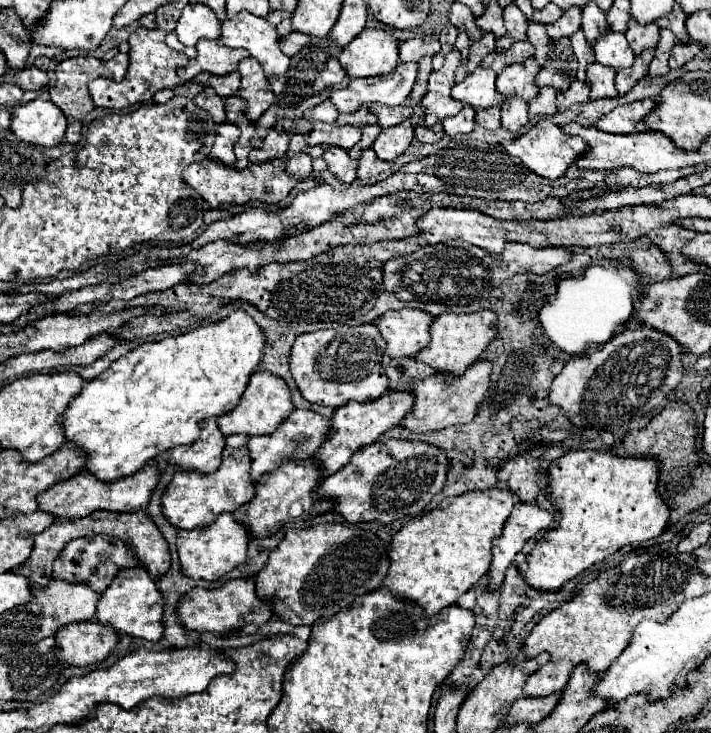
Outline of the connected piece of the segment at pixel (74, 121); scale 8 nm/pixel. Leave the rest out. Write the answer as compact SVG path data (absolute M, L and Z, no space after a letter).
M116 54L110 60L98 60L92 56L78 56L78 58L68 58L56 66L56 86L50 88L50 100L64 112L68 118L68 130L66 130L66 140L68 142L78 142L80 132L82 132L82 122L86 114L94 108L94 102L90 100L88 94L88 84L100 76L106 76L110 80L120 82L126 76L128 70L128 54Z

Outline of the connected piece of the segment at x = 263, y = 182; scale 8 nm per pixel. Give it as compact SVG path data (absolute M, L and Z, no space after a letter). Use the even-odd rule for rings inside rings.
M294 154L294 156L282 156L274 158L270 162L262 164L250 164L244 170L238 170L234 166L224 166L222 162L214 158L204 158L200 162L192 162L184 170L184 180L186 184L194 186L202 194L202 198L210 204L210 208L220 208L224 204L246 204L250 200L260 200L266 204L276 204L282 202L290 190L304 182L312 174L312 158L310 154Z

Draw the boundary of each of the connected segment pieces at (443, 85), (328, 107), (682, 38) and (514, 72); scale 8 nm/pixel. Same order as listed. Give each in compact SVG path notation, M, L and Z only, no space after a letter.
M454 48L446 54L444 66L432 72L428 78L428 94L422 98L422 106L426 110L426 115L436 114L438 121L442 121L446 116L454 116L464 108L462 102L450 96L450 88L454 86L454 70L458 64L460 52Z
M324 100L322 104L306 110L306 112L304 112L304 118L310 120L310 122L316 122L316 120L336 122L336 118L338 118L338 108L334 108L334 104L332 104L330 100Z
M674 4L674 8L672 8L672 12L668 12L664 18L658 18L656 20L656 24L660 26L660 28L670 28L672 32L674 32L674 36L676 36L676 40L678 42L688 42L690 38L688 38L688 34L686 34L686 12L682 10L682 6L680 4Z
M526 58L524 62L506 66L496 78L496 88L504 94L504 98L518 94L530 102L540 90L534 84L534 76L538 74L538 70L540 70L540 66L538 66L536 58Z

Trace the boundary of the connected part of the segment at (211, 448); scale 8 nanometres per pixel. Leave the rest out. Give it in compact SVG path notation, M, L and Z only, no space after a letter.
M206 418L200 422L200 438L188 446L176 446L170 450L168 460L184 470L198 470L210 474L220 468L222 450L226 436L220 432L216 418Z

